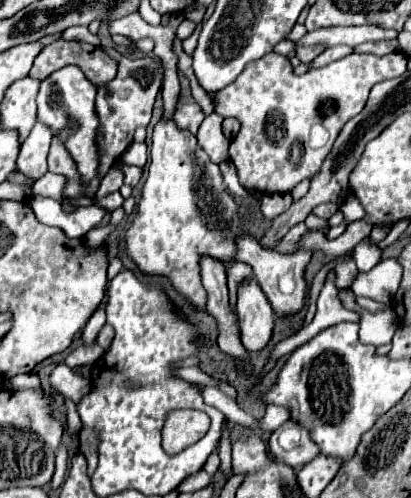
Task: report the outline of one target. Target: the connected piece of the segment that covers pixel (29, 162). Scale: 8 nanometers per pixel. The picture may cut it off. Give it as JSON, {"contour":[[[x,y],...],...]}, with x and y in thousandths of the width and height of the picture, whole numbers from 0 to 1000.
{"contour":[[[92,243],[83,251],[83,259],[73,263],[73,271],[63,275],[63,283],[54,287],[39,339],[49,339],[58,351],[68,351],[78,359],[102,355],[117,343],[112,311],[122,299],[122,279],[127,279],[127,259],[117,251],[107,251],[102,243]]]}

